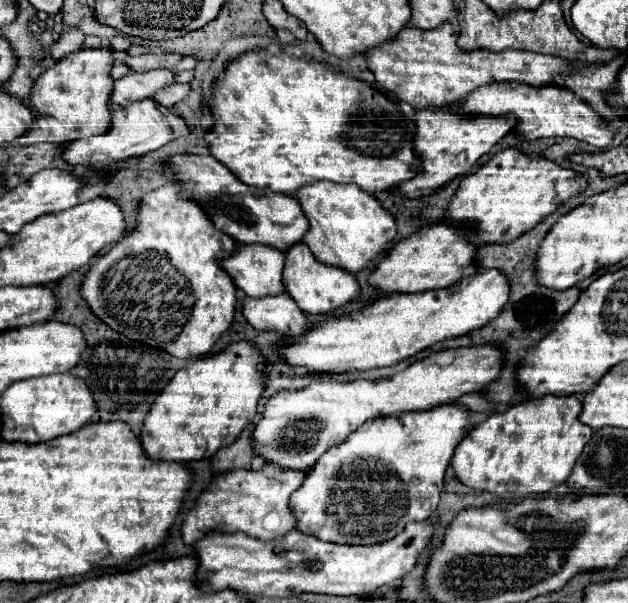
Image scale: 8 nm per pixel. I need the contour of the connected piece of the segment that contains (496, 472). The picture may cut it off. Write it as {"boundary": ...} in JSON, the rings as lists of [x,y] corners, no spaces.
{"boundary":[[[545,395],[541,399],[527,399],[523,403],[511,405],[507,411],[495,413],[485,423],[471,429],[467,437],[461,441],[461,445],[457,445],[449,465],[455,471],[455,477],[463,485],[473,487],[477,491],[489,491],[503,499],[513,499],[513,497],[523,499],[529,495],[547,493],[553,487],[565,483],[565,479],[573,471],[577,457],[581,455],[585,443],[593,433],[587,425],[579,421],[579,413],[581,413],[581,401],[575,395],[569,397]]]}

